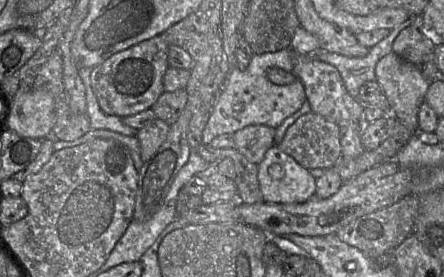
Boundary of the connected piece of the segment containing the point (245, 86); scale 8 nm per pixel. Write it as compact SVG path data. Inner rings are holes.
M286 50L264 54L254 54L245 70L234 66L224 82L218 99L213 106L207 124L203 130L202 143L210 145L212 140L222 134L234 134L249 125L266 125L276 129L275 145L283 140L287 129L302 115L312 112L307 101L302 82L296 79L292 84L276 85L267 77L270 68L278 67L292 72L294 64L288 62ZM243 104L243 110L236 112L234 105Z

